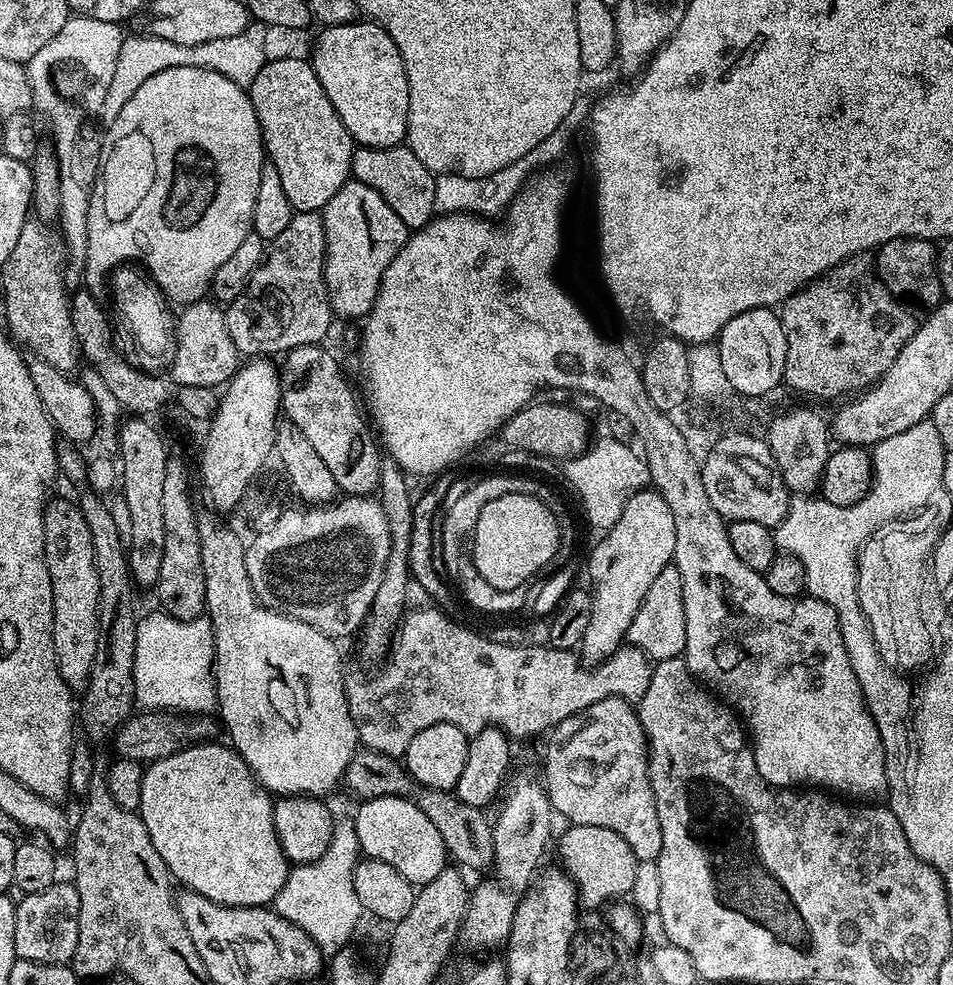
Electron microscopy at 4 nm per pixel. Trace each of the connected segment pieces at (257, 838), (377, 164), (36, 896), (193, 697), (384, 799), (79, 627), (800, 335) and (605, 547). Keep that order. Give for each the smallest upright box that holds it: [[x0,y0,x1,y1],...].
[[138,742,290,908],[351,146,437,230],[14,882,78,965],[134,610,216,714],[354,796,449,886],[44,499,102,694],[779,252,918,400],[578,490,674,665]]

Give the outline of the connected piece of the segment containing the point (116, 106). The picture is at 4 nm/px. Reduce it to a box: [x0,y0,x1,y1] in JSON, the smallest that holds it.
[98,23,268,125]

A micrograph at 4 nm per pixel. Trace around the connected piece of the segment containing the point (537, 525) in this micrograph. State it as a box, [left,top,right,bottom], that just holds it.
[470,494,562,590]

